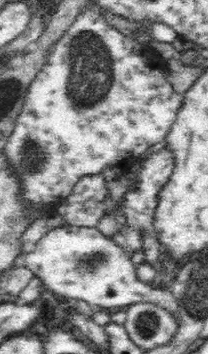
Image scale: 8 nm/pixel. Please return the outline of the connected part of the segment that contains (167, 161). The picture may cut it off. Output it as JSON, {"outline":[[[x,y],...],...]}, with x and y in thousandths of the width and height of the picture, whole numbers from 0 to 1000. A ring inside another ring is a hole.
{"outline":[[[808,412],[736,429],[712,441],[668,477],[663,503],[663,542],[611,542],[601,559],[567,576],[577,596],[577,619],[591,633],[615,633],[620,647],[591,644],[572,661],[553,667],[553,678],[587,689],[587,695],[620,712],[678,701],[678,678],[659,647],[716,647],[736,641],[736,602],[755,585],[755,562],[774,531],[817,508],[822,492],[846,469],[841,429]]]}

